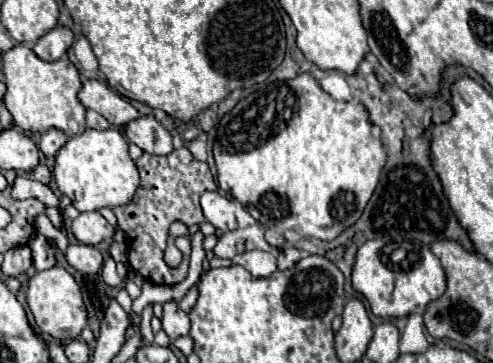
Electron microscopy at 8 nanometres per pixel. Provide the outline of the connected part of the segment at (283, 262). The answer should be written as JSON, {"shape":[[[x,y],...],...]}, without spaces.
{"shape":[[[282,248],[280,256],[278,256],[278,270],[292,268],[300,258],[302,258],[300,250],[296,250],[296,248]]]}

